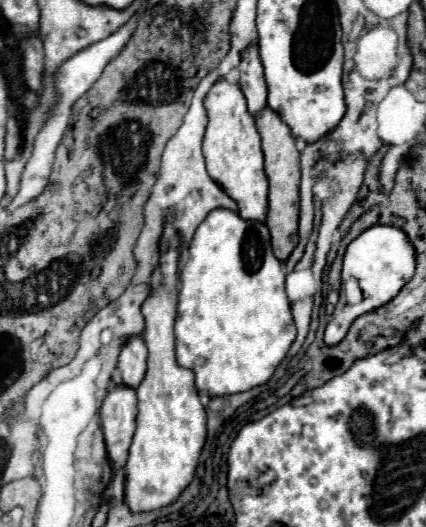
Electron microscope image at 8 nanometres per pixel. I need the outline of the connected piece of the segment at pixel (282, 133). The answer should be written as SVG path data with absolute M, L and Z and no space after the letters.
M268 106L260 110L256 116L256 126L262 136L262 150L264 150L264 172L268 178L268 216L266 226L270 218L270 236L272 236L272 248L278 260L286 260L290 252L296 246L298 240L298 186L300 186L300 152L294 144L294 136L290 128L280 120L280 116L270 110Z

